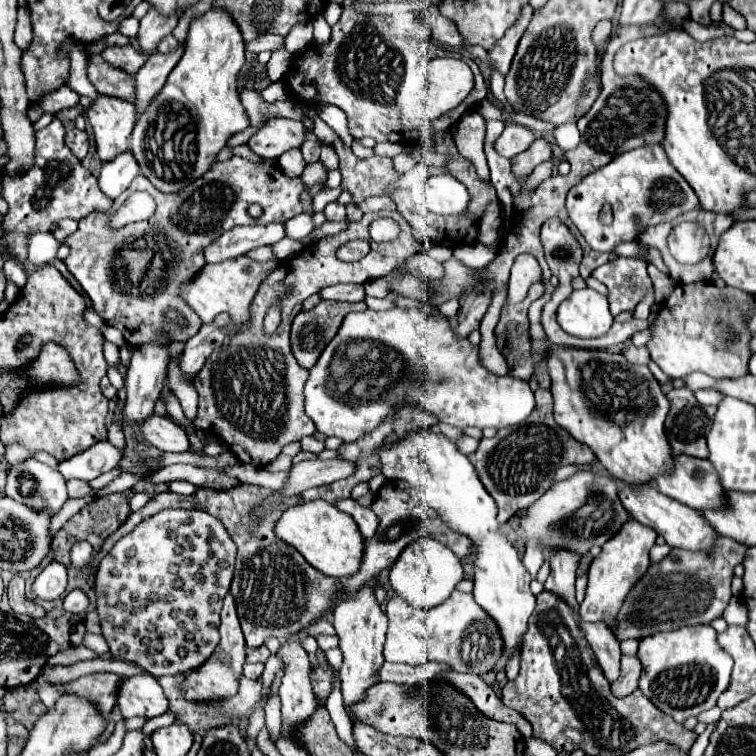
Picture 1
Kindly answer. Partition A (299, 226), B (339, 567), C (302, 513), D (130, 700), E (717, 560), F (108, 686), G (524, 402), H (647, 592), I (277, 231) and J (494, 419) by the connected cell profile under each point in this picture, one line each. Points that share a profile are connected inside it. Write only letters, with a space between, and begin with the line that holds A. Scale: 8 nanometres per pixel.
A
B C
D
E H
F
G J
I

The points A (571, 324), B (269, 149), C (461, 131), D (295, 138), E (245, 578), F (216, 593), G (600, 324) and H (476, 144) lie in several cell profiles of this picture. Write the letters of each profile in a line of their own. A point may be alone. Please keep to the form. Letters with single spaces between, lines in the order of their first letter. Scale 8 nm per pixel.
A G
B D
C H
E
F

